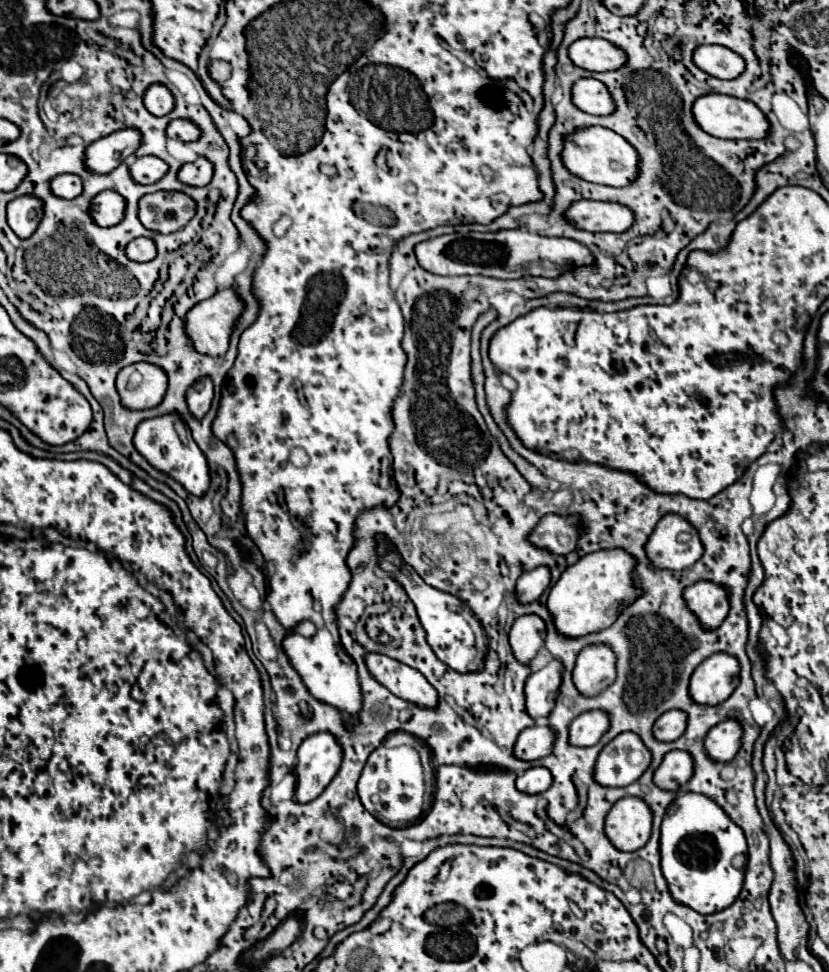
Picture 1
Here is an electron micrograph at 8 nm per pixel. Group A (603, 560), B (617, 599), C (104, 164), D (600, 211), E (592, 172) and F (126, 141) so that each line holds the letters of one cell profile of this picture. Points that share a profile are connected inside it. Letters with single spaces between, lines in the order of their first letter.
A B
C F
D
E

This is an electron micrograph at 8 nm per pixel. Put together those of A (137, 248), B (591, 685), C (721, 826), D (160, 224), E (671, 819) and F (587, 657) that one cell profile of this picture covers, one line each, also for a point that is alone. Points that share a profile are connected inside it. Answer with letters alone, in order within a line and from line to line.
A
B F
C E
D

